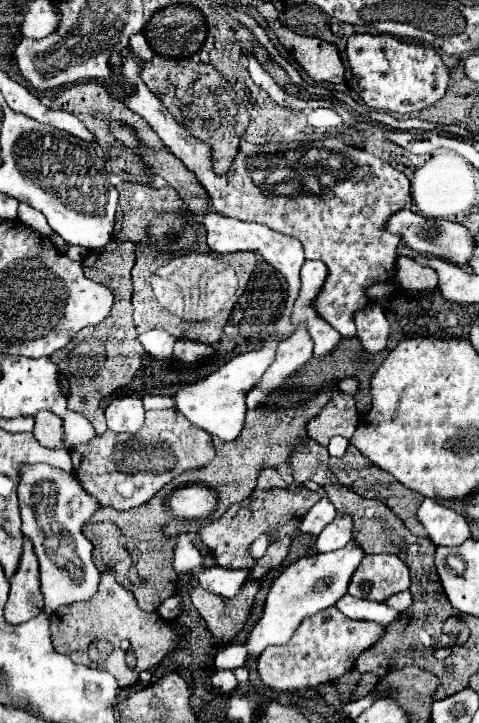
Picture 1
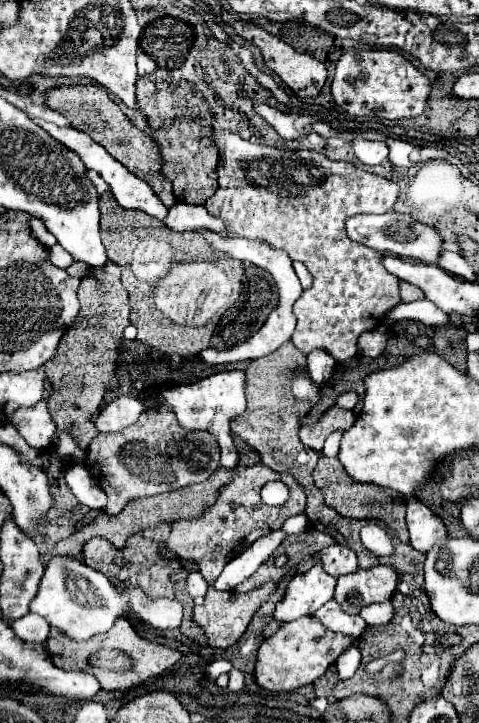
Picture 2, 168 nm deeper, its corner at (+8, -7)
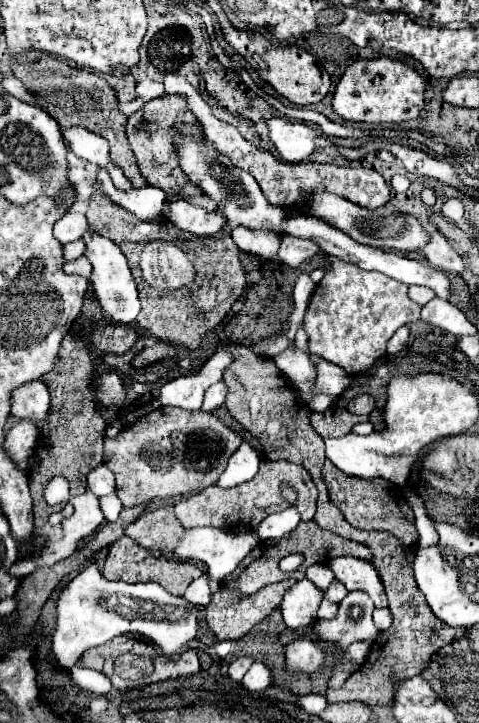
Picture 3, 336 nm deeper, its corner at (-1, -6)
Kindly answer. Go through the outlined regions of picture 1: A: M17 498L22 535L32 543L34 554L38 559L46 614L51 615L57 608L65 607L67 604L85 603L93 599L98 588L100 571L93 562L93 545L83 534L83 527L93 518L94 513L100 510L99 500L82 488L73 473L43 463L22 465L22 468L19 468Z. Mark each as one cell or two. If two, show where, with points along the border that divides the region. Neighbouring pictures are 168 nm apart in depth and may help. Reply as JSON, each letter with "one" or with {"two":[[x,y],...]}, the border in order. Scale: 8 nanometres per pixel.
{"A":"one"}

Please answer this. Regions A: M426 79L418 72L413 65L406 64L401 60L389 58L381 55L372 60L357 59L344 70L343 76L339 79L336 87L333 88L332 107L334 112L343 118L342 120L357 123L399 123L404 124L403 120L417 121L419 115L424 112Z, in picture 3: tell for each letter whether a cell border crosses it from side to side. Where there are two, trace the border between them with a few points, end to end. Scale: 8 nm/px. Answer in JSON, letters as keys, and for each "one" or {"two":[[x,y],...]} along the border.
{"A":"one"}

